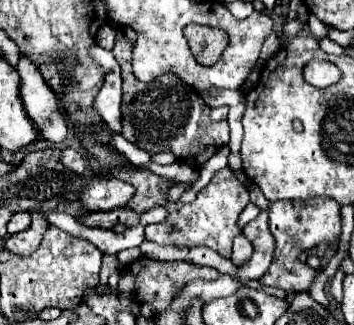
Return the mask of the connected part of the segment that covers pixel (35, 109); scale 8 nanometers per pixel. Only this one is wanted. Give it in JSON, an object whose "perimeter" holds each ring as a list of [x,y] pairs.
{"perimeter":[[[20,54],[18,74],[22,80],[22,100],[26,104],[26,112],[38,124],[38,130],[44,138],[52,142],[62,142],[68,134],[68,124],[58,110],[58,102],[54,92],[46,86],[38,66],[30,60],[28,54]]]}

